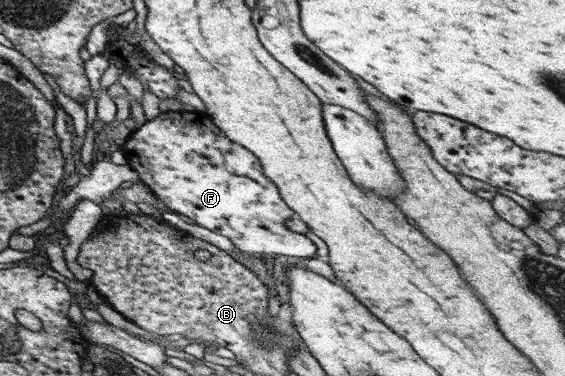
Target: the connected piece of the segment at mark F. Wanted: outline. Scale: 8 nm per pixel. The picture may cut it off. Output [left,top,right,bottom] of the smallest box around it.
[121,112,316,259]

